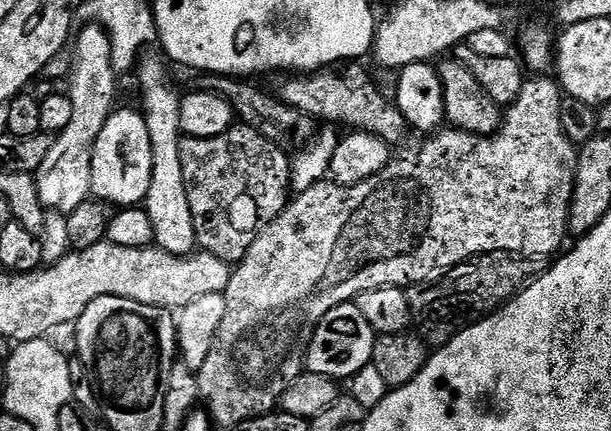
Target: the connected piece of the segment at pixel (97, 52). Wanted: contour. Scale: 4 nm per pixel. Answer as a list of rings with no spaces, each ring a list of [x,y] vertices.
[[[87,25],[87,28],[83,32],[76,34],[73,39],[73,47],[75,43],[75,64],[71,67],[71,88],[69,88],[69,94],[71,100],[73,101],[73,117],[69,120],[69,125],[67,126],[60,135],[52,142],[49,153],[45,157],[45,161],[41,161],[41,169],[35,172],[35,188],[39,194],[39,203],[48,212],[60,211],[60,216],[66,217],[70,211],[77,209],[77,205],[81,205],[85,200],[92,198],[91,193],[91,158],[93,157],[93,149],[95,148],[95,142],[97,137],[101,133],[101,129],[105,129],[105,121],[111,116],[111,112],[116,110],[117,103],[115,103],[115,78],[117,78],[117,72],[111,65],[111,39],[107,36],[107,32],[103,30],[102,27],[98,25]]]

